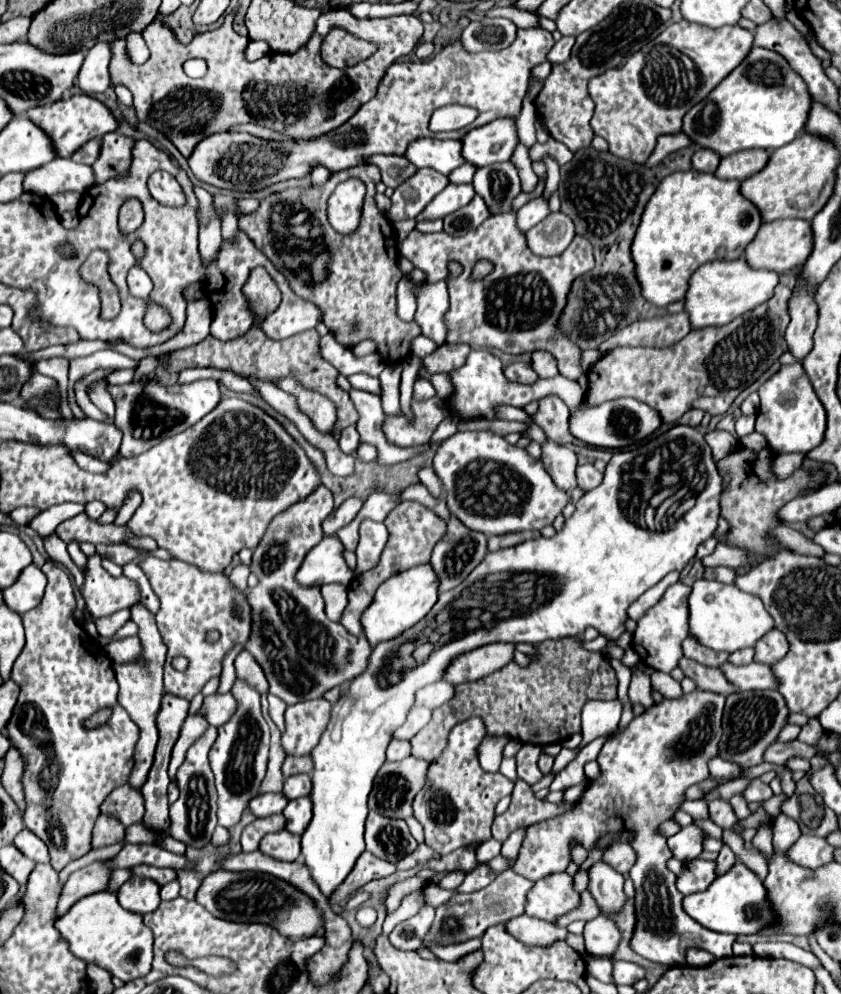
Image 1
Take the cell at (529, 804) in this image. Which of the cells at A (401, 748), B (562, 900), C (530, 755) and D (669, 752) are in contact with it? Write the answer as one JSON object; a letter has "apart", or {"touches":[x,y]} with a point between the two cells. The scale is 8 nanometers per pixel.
{"A":"apart","B":"apart","C":{"touches":[524,781]},"D":{"touches":[550,817]}}

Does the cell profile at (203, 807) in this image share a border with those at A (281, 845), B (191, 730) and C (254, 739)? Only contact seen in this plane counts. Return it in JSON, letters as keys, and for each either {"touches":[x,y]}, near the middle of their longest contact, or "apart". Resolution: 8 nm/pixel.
{"A":"apart","B":{"touches":[187,752]},"C":{"touches":[214,777]}}

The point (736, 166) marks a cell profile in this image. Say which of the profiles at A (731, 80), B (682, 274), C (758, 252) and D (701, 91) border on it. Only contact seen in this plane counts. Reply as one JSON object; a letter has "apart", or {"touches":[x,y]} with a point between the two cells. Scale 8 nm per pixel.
{"A":{"touches":[746,150]},"B":{"touches":[726,179]},"C":"apart","D":"apart"}

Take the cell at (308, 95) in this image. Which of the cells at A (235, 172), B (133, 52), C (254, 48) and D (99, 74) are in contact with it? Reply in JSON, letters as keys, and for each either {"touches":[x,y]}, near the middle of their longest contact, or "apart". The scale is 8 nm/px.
{"A":{"touches":[350,117]},"B":{"touches":[127,56]},"C":{"touches":[257,59]},"D":{"touches":[109,63]}}

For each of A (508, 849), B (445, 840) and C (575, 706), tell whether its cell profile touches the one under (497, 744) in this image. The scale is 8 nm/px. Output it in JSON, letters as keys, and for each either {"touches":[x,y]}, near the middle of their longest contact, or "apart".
{"A":"apart","B":{"touches":[479,762]},"C":{"touches":[499,735]}}

